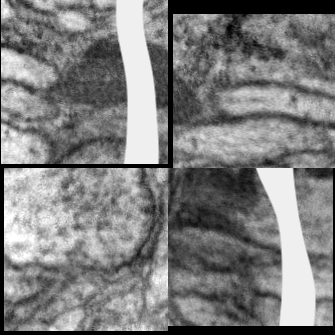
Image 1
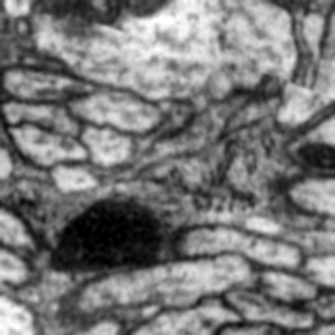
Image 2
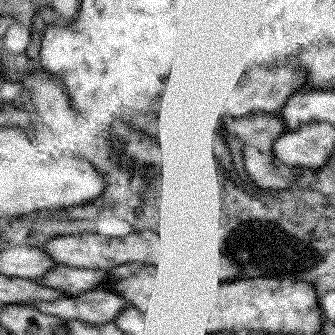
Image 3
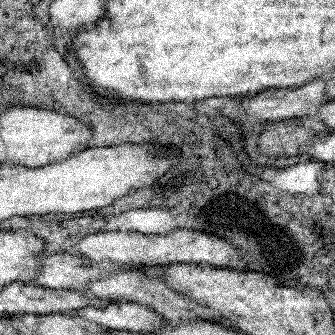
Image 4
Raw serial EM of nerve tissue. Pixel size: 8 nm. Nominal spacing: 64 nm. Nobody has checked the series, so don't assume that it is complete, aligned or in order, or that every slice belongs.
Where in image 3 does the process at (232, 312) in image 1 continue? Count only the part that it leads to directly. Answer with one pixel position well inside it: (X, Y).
(307, 149)

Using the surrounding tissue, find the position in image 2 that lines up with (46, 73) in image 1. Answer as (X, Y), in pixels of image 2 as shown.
(45, 237)

